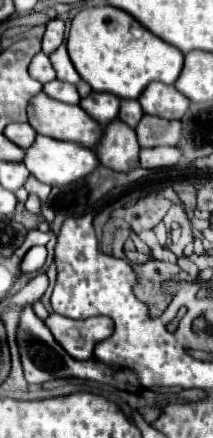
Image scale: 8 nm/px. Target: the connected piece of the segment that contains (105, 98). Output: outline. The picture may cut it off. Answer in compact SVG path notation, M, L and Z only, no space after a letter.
M90 92L90 96L80 100L80 106L102 126L116 120L120 112L120 100L108 92Z

